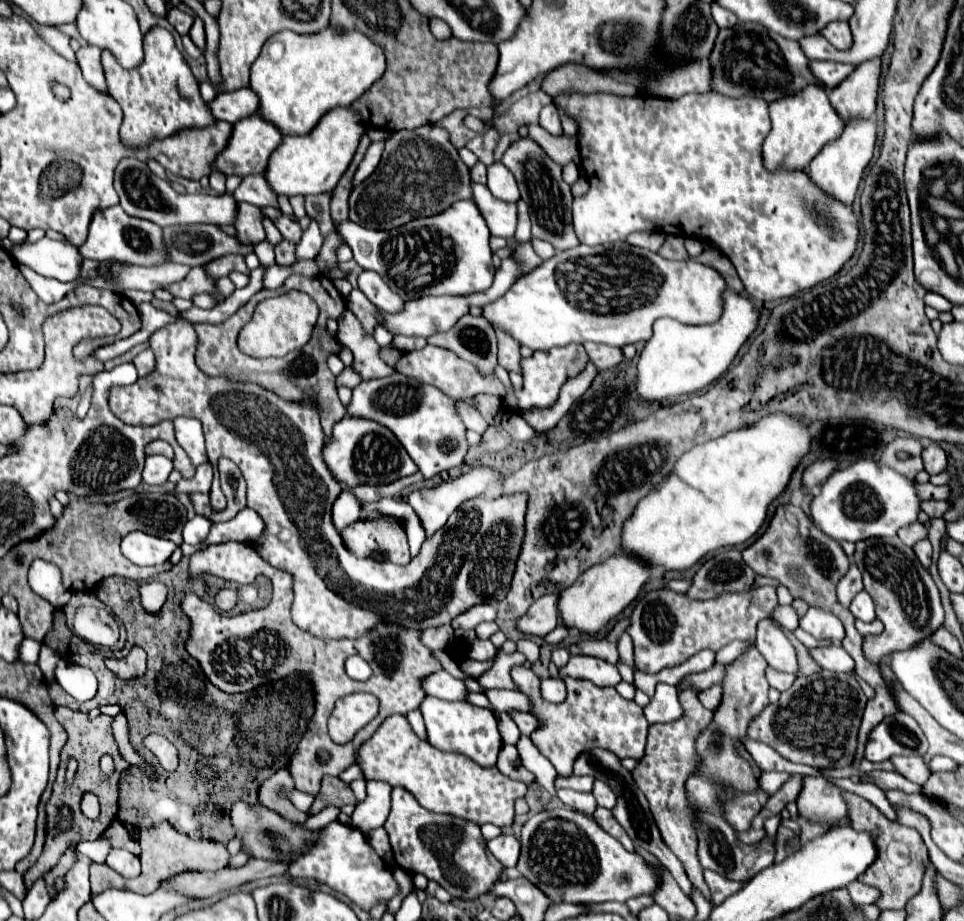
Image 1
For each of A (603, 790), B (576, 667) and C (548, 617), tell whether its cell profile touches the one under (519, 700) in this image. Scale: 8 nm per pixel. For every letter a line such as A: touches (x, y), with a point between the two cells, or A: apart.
A: apart
B: apart
C: apart

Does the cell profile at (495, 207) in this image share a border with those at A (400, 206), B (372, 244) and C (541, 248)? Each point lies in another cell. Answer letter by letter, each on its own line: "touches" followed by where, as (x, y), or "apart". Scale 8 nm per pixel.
A: touches (472, 190)
B: touches (482, 214)
C: apart

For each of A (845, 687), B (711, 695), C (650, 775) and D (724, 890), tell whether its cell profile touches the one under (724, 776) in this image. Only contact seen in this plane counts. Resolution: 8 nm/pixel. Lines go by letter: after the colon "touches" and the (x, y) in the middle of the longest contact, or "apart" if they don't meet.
A: touches (753, 718)
B: touches (720, 697)
C: touches (686, 793)
D: touches (724, 875)

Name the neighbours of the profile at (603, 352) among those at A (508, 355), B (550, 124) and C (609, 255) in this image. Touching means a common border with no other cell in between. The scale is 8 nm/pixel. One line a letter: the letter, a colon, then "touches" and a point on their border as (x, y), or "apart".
A: apart
B: apart
C: touches (602, 343)

